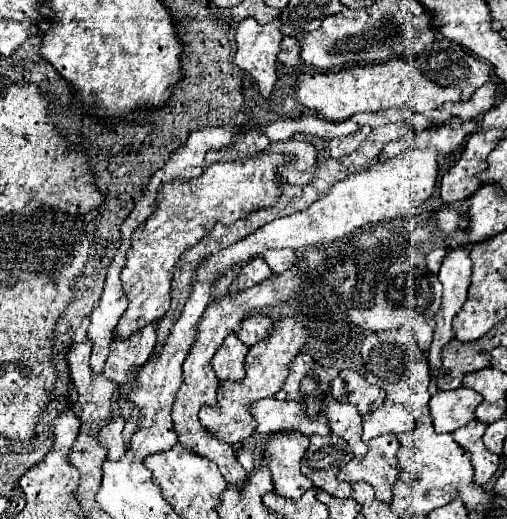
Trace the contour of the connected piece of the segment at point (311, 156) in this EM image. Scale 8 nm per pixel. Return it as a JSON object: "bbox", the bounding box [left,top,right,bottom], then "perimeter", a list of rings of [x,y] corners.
{"bbox":[270,141,318,185],"perimeter":[[[286,141],[286,143],[272,143],[270,147],[272,153],[286,153],[294,155],[294,161],[286,167],[280,169],[280,175],[284,177],[286,183],[290,185],[308,185],[314,179],[316,173],[316,163],[318,163],[318,153],[310,143],[304,141]]]}

